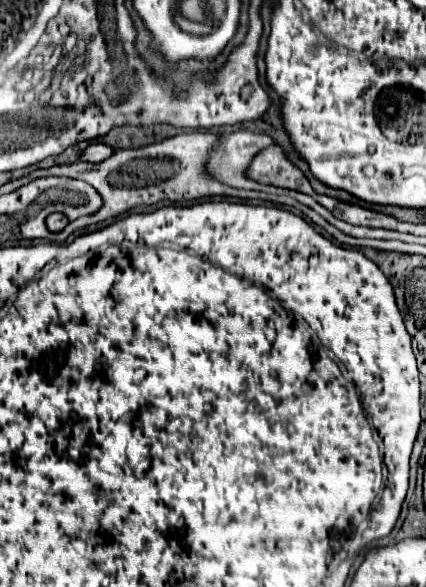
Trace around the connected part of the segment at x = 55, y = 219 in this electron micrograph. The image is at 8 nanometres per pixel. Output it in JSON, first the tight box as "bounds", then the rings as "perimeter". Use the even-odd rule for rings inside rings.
{"bounds":[46,214,68,232],"perimeter":[[[50,214],[50,216],[46,218],[46,224],[48,224],[48,230],[50,230],[50,232],[60,232],[60,230],[64,230],[64,226],[68,224],[68,218],[66,218],[64,214]]]}

